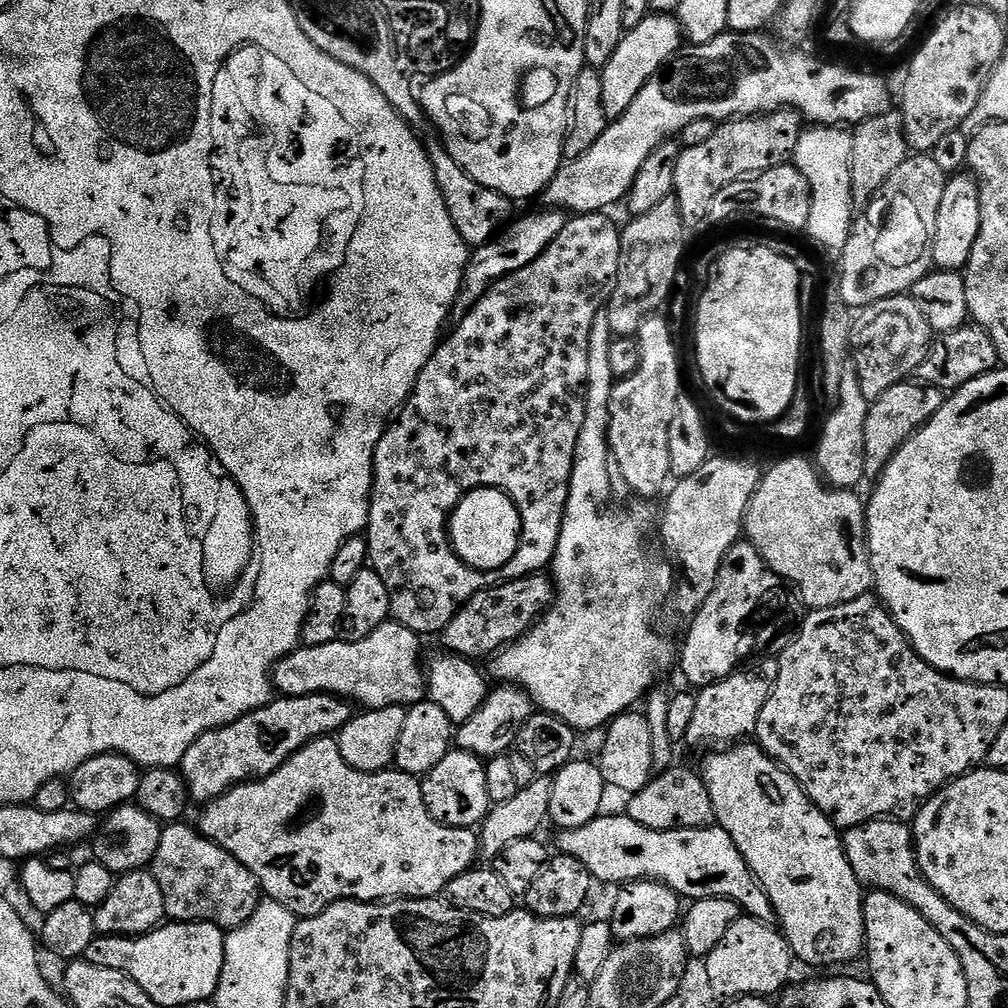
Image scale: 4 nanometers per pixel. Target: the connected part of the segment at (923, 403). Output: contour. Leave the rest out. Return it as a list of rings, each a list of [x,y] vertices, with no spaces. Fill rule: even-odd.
[[[901,382],[890,386],[886,394],[871,401],[866,414],[865,477],[879,478],[893,454],[916,433],[918,428],[925,428],[928,425],[930,418],[934,418],[934,414],[938,414],[938,410],[944,405],[945,399],[946,393],[940,388],[919,382]]]

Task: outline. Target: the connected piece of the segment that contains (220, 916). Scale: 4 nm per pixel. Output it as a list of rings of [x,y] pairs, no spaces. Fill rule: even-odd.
[[[188,822],[163,825],[150,871],[162,890],[165,917],[172,922],[217,924],[231,930],[245,924],[262,899],[260,883],[252,871]]]

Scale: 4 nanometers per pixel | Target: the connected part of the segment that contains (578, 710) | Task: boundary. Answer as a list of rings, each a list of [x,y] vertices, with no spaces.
[[[602,310],[594,318],[594,326],[590,326],[590,350],[586,354],[586,386],[584,387],[582,434],[578,434],[578,446],[574,454],[574,466],[572,467],[572,477],[570,478],[570,494],[566,498],[566,510],[562,518],[562,530],[558,534],[558,546],[550,565],[550,575],[554,585],[552,604],[547,612],[533,624],[525,636],[519,636],[513,644],[507,644],[505,648],[501,648],[495,656],[487,661],[489,672],[487,672],[487,675],[493,681],[496,679],[496,682],[500,684],[511,684],[522,689],[532,699],[533,705],[539,711],[548,712],[552,716],[562,718],[571,728],[575,728],[581,733],[591,732],[594,728],[604,728],[608,721],[615,718],[618,714],[635,709],[639,705],[636,703],[640,699],[641,703],[657,687],[656,679],[663,672],[668,672],[671,668],[673,671],[674,668],[674,644],[672,648],[671,642],[662,633],[656,632],[655,626],[652,625],[652,575],[656,572],[656,564],[652,561],[651,554],[648,553],[648,544],[644,539],[651,532],[654,532],[654,516],[652,520],[652,512],[648,508],[642,509],[641,512],[631,512],[628,508],[608,508],[608,503],[612,500],[612,476],[614,480],[614,472],[610,467],[610,453],[608,450],[610,394],[618,379],[614,374],[614,370],[610,370],[610,346],[613,339],[607,311]]]

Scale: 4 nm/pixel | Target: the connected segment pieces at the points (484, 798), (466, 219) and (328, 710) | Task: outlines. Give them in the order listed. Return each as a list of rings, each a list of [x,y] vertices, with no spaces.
[[[453,750],[423,777],[424,801],[426,810],[438,822],[442,822],[448,828],[471,828],[483,824],[488,817],[488,810],[492,807],[490,793],[486,790],[485,761],[480,757]]]
[[[431,134],[423,137],[424,148],[428,151],[430,166],[434,170],[434,178],[438,182],[438,190],[446,202],[446,210],[450,210],[450,218],[458,230],[460,237],[470,246],[479,246],[490,242],[497,232],[513,219],[513,201],[508,197],[474,182],[458,162],[444,149],[444,141],[439,135]]]
[[[286,696],[273,699],[271,704],[262,706],[253,712],[247,712],[242,718],[230,722],[221,728],[210,730],[202,734],[192,745],[190,750],[180,759],[178,771],[183,779],[189,797],[193,801],[207,802],[217,800],[222,794],[239,784],[246,784],[259,780],[262,776],[269,776],[278,766],[282,766],[302,746],[320,736],[332,736],[339,733],[346,722],[350,722],[354,715],[354,708],[347,700],[338,696]]]

